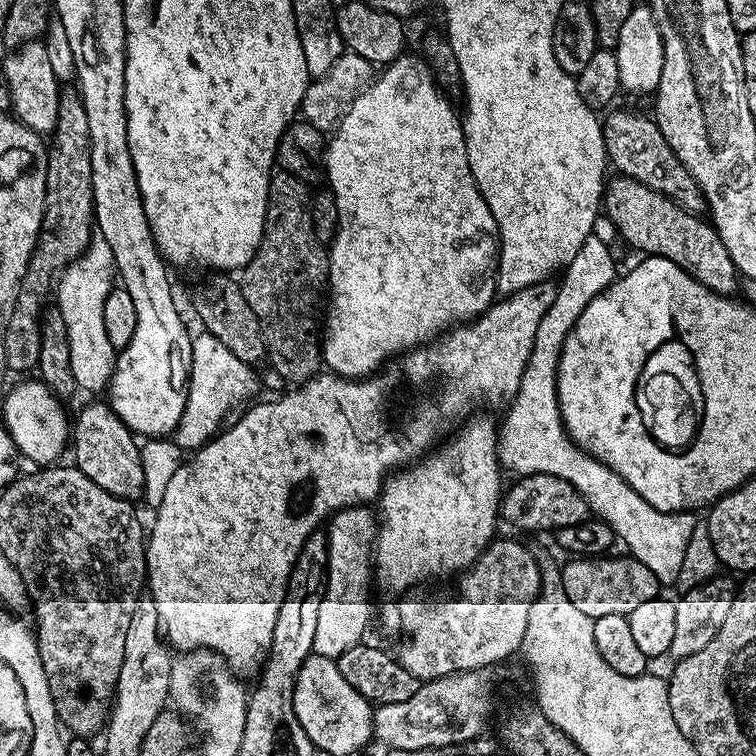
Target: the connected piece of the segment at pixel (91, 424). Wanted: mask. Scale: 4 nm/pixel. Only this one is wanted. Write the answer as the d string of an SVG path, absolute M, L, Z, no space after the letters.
M107 403L88 404L74 416L70 428L70 452L71 448L76 455L74 467L82 470L90 482L102 486L106 494L114 494L129 502L136 502L136 499L139 501L143 497L141 445Z

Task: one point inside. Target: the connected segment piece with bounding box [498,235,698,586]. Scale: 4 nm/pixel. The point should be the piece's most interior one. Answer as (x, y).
(532, 440)

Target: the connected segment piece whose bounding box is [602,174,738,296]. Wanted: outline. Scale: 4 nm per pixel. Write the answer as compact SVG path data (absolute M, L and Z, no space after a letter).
M619 174L613 175L613 177L613 180L611 177L607 181L602 197L602 208L604 214L614 222L616 233L622 242L624 240L628 245L640 251L640 254L670 258L670 262L682 266L682 270L686 270L686 274L690 274L698 282L702 282L702 286L714 290L720 296L732 296L735 293L736 280L738 281L736 267L726 246L722 246L722 238L707 219L701 218L695 212L688 212L671 198L634 178Z

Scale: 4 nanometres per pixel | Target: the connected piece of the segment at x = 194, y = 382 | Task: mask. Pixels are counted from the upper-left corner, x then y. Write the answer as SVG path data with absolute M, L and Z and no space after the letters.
M207 334L201 337L201 340L196 338L192 341L188 397L174 433L175 444L183 450L195 450L207 444L219 431L220 425L229 419L228 411L238 407L247 396L252 396L256 392L253 365L242 362L242 358L226 350L226 346L222 346L218 338Z

